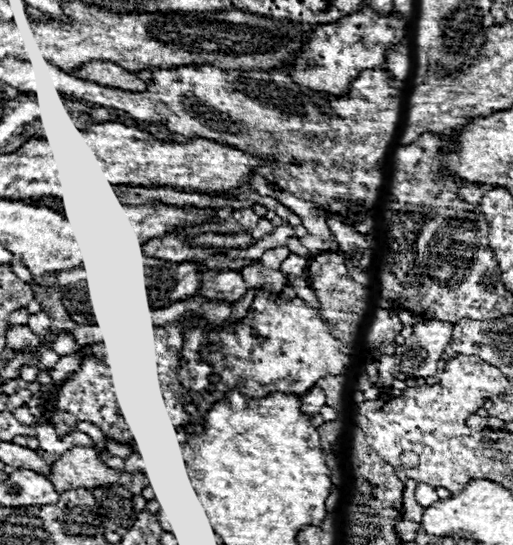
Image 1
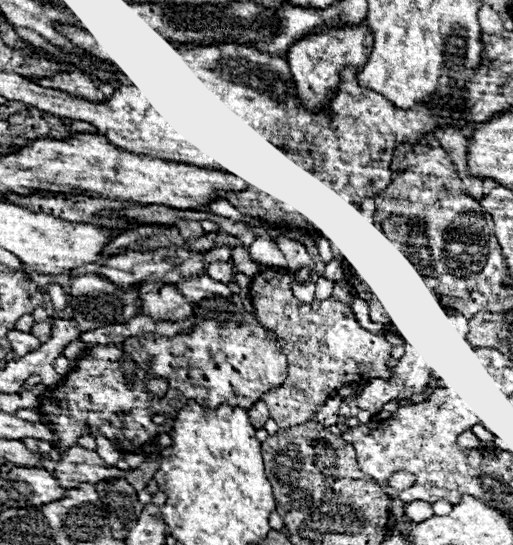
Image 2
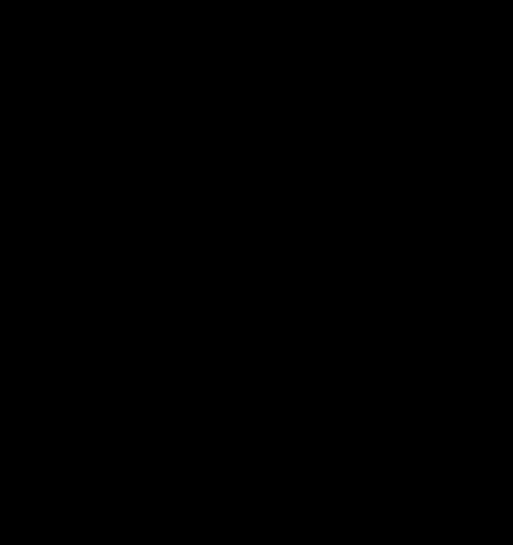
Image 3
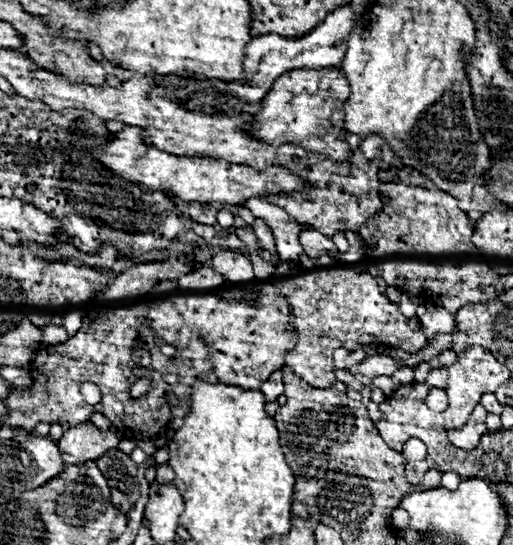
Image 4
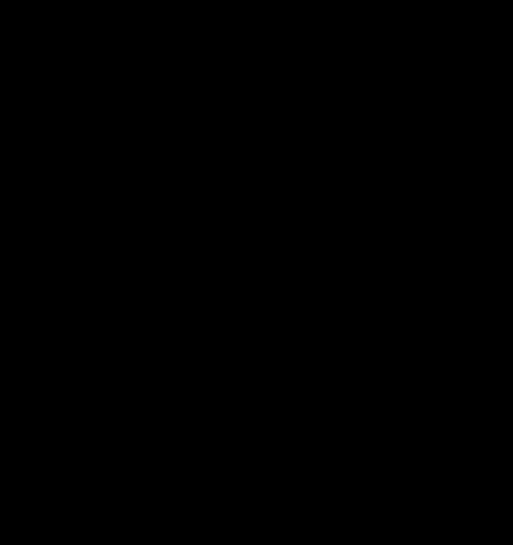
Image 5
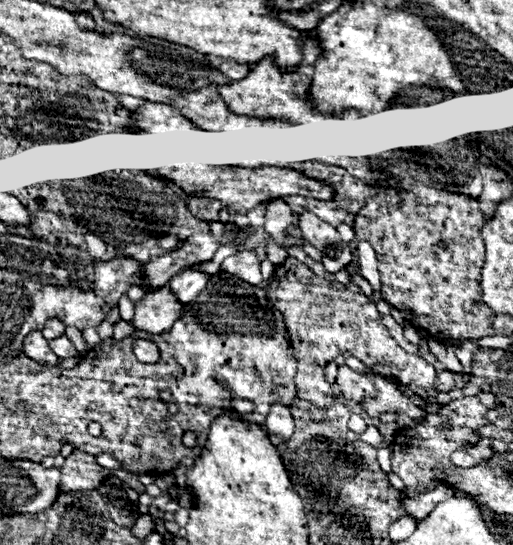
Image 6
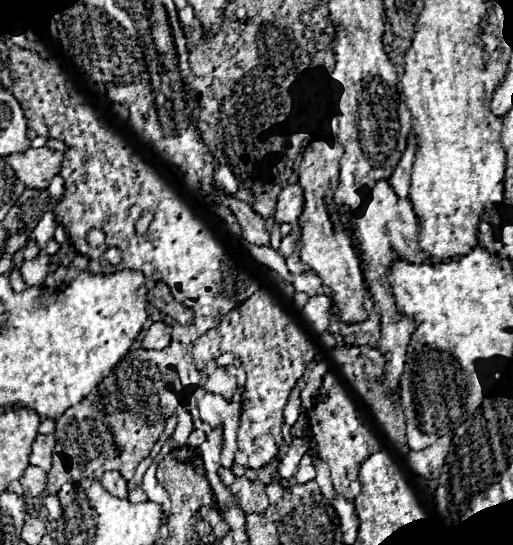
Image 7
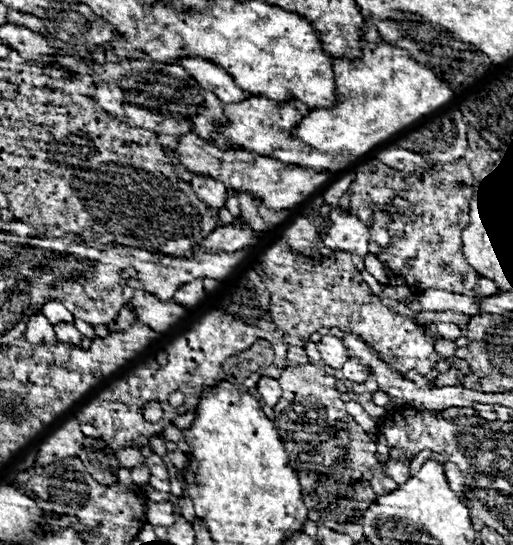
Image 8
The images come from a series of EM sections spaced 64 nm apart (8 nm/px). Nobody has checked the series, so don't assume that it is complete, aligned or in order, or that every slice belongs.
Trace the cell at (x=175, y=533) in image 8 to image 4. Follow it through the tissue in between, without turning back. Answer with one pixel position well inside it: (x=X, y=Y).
(x=164, y=507)

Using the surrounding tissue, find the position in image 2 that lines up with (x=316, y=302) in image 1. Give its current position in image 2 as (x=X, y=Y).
(x=262, y=321)

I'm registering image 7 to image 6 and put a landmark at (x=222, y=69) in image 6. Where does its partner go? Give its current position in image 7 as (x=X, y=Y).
(x=400, y=179)

